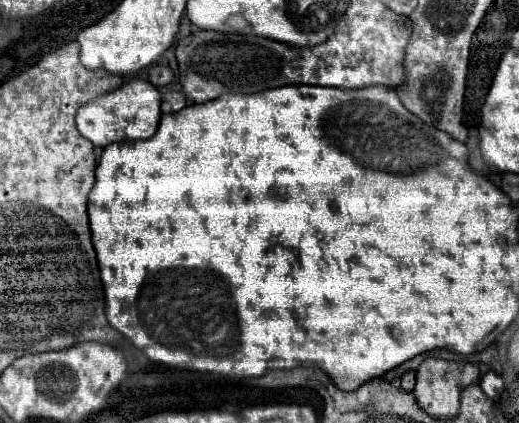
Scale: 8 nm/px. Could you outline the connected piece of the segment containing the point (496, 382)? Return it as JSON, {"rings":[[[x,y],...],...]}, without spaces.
{"rings":[[[489,371],[487,375],[483,375],[481,377],[481,389],[483,389],[483,393],[487,395],[487,397],[491,397],[493,401],[499,397],[499,393],[503,391],[503,379],[501,379],[501,375],[497,375],[497,373],[493,373],[493,371]]]}

